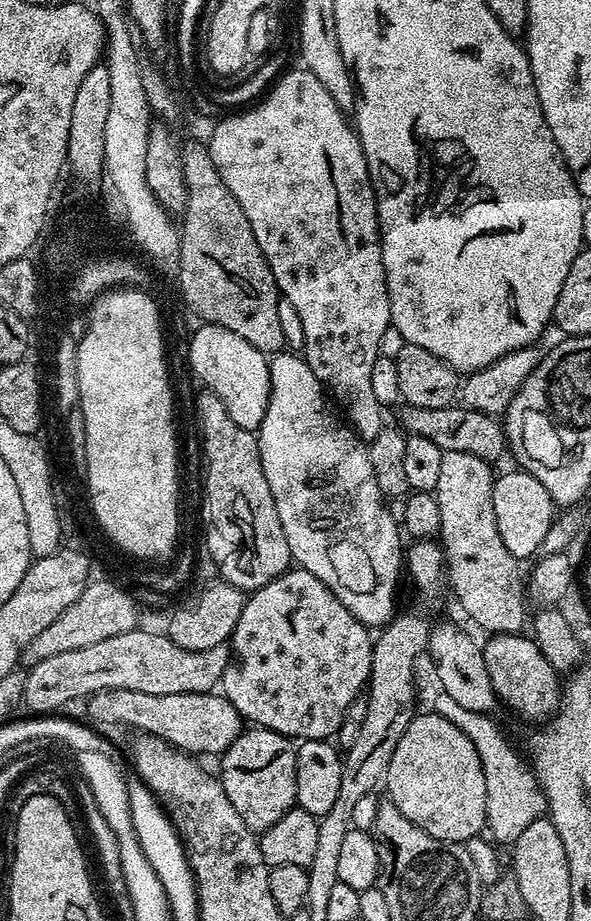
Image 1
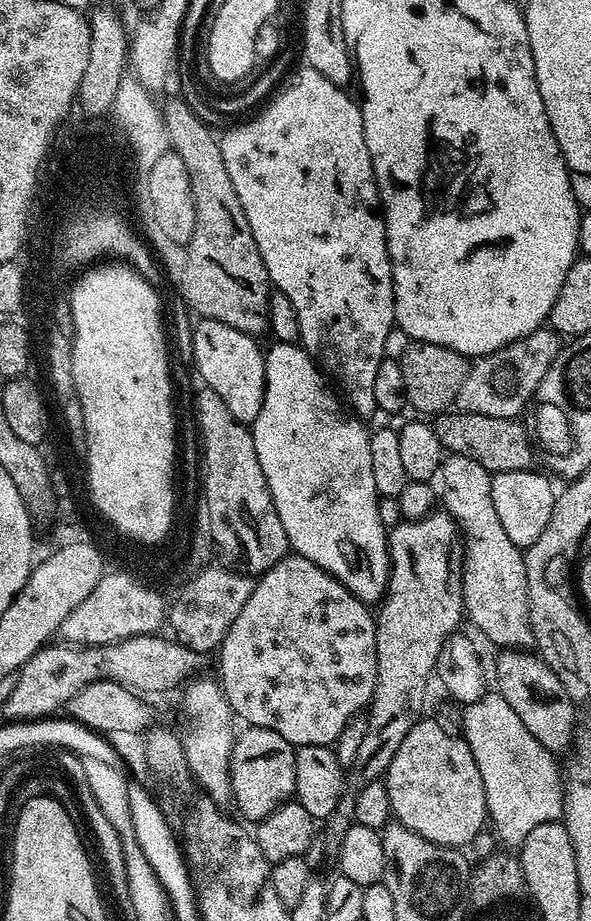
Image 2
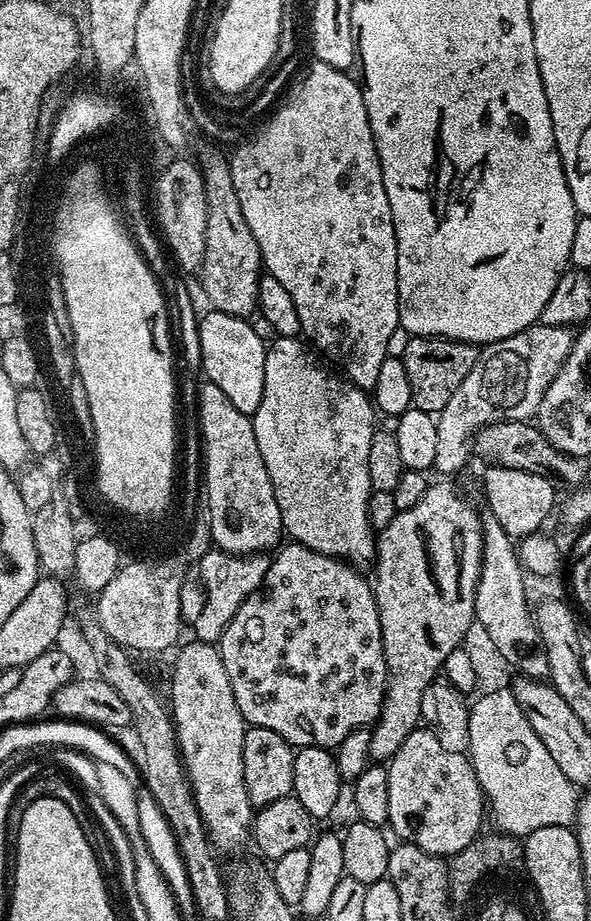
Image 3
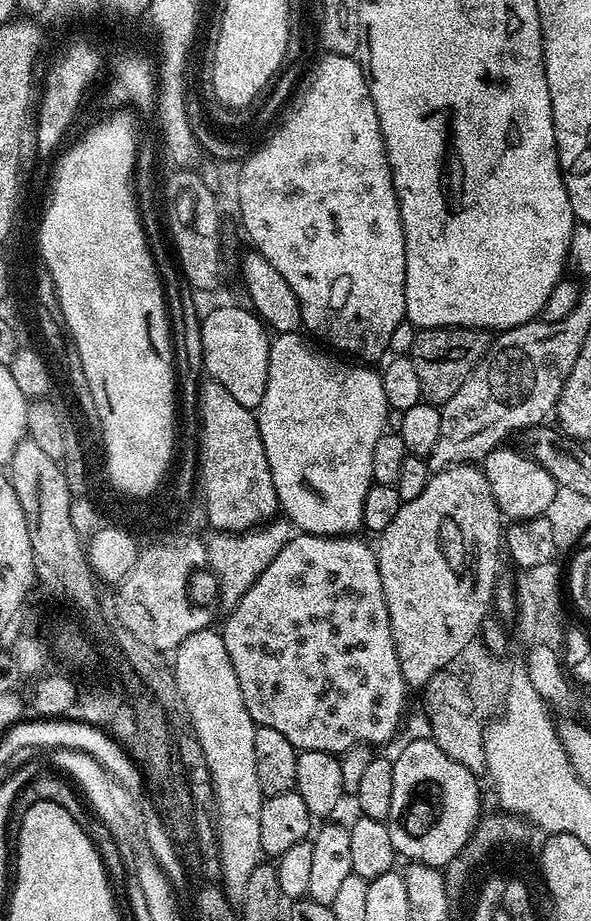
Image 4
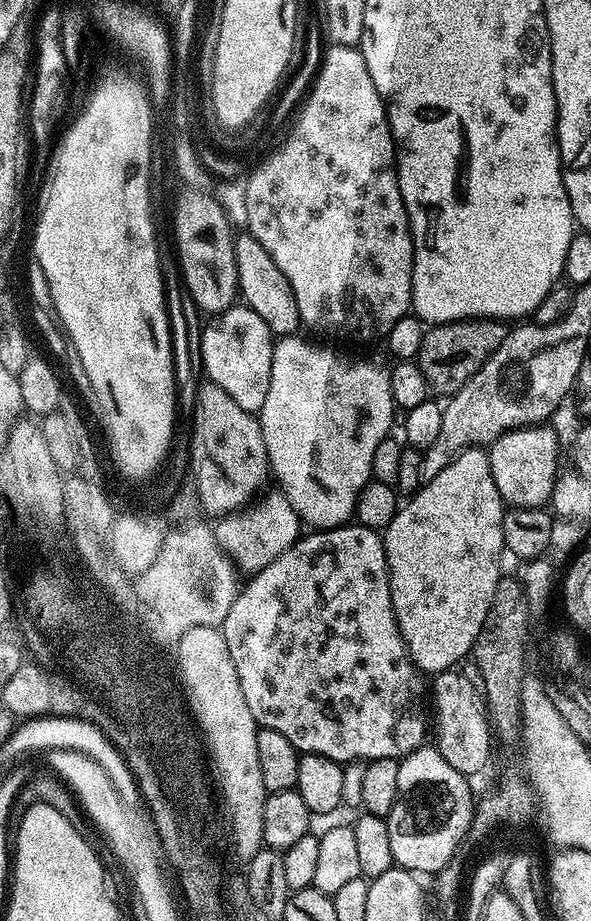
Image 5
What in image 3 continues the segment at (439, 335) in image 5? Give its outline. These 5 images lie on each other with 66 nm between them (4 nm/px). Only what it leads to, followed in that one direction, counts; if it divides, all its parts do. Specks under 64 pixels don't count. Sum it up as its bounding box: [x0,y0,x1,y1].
[402,336,481,414]

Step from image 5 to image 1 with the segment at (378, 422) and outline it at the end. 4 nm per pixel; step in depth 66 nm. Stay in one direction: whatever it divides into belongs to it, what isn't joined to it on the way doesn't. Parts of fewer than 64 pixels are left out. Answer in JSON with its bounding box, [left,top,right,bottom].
[258,350,402,625]

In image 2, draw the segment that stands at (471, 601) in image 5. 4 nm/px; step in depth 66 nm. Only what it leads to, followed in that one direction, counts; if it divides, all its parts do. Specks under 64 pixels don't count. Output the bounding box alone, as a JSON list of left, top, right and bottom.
[346,510,465,789]

